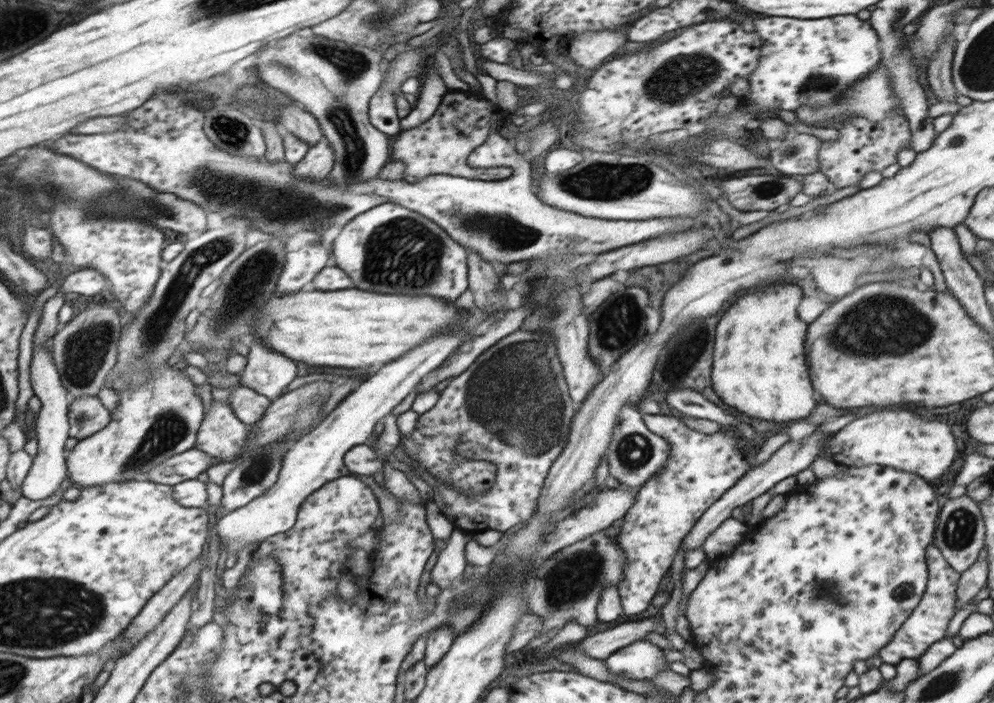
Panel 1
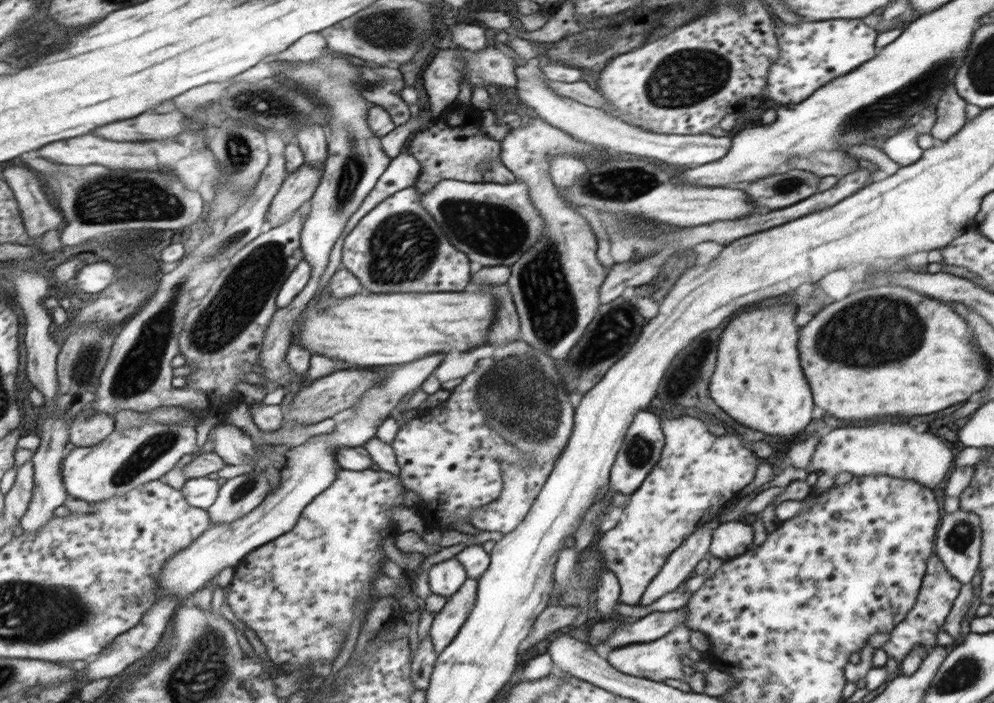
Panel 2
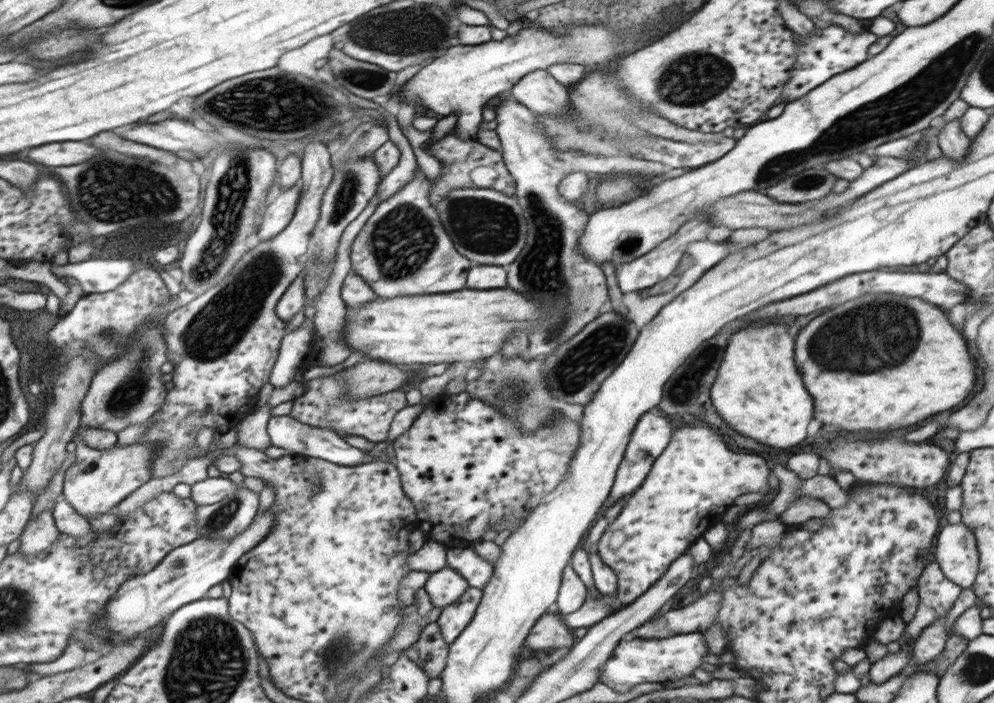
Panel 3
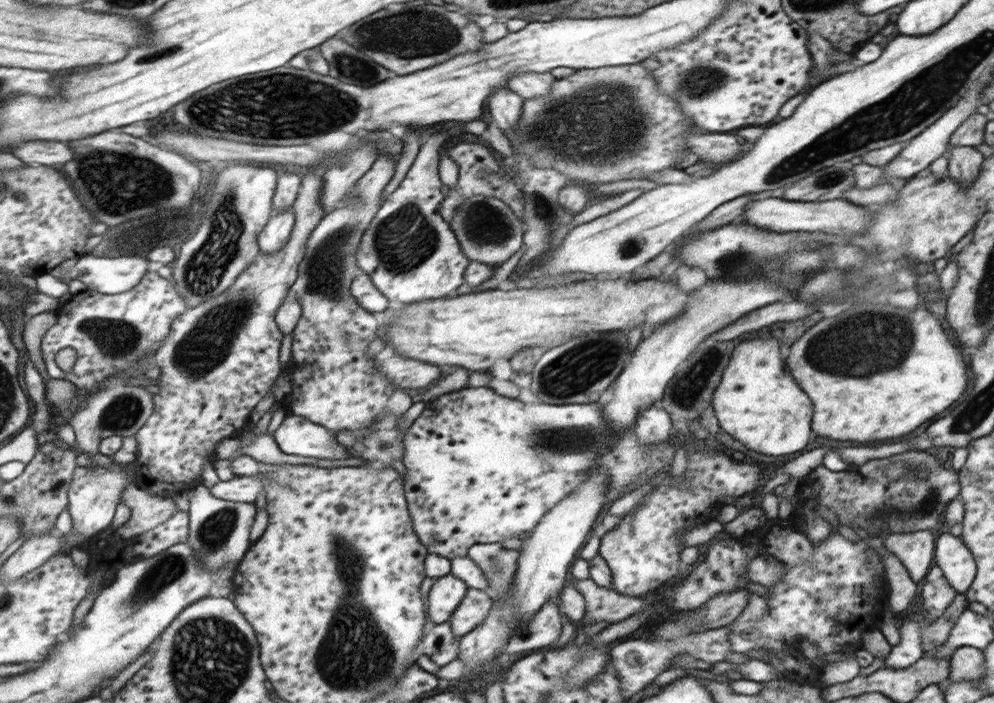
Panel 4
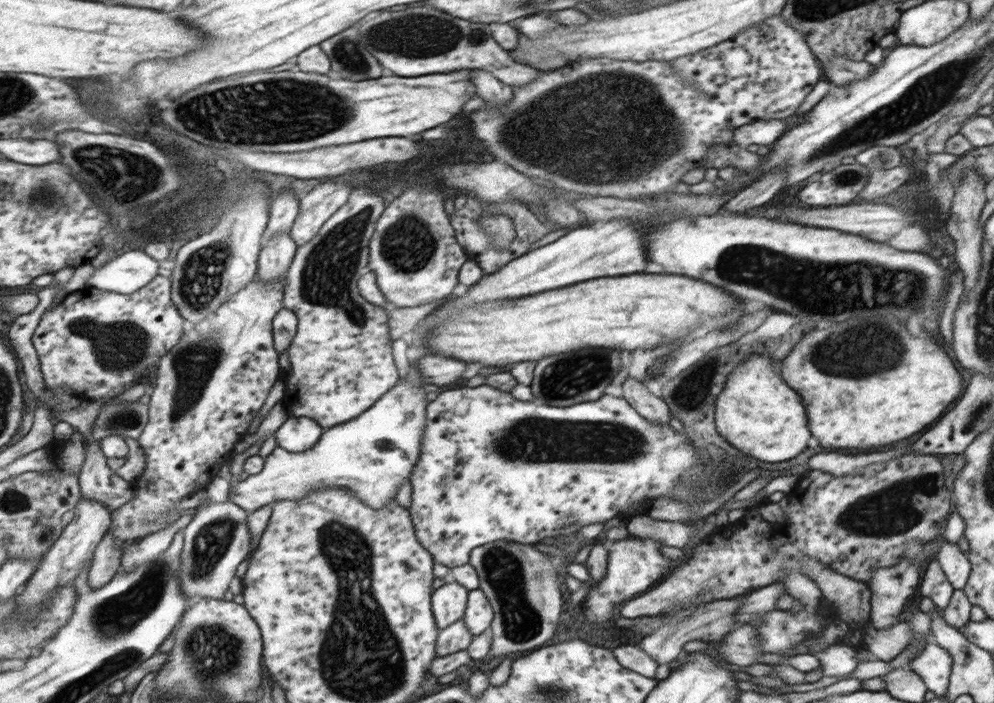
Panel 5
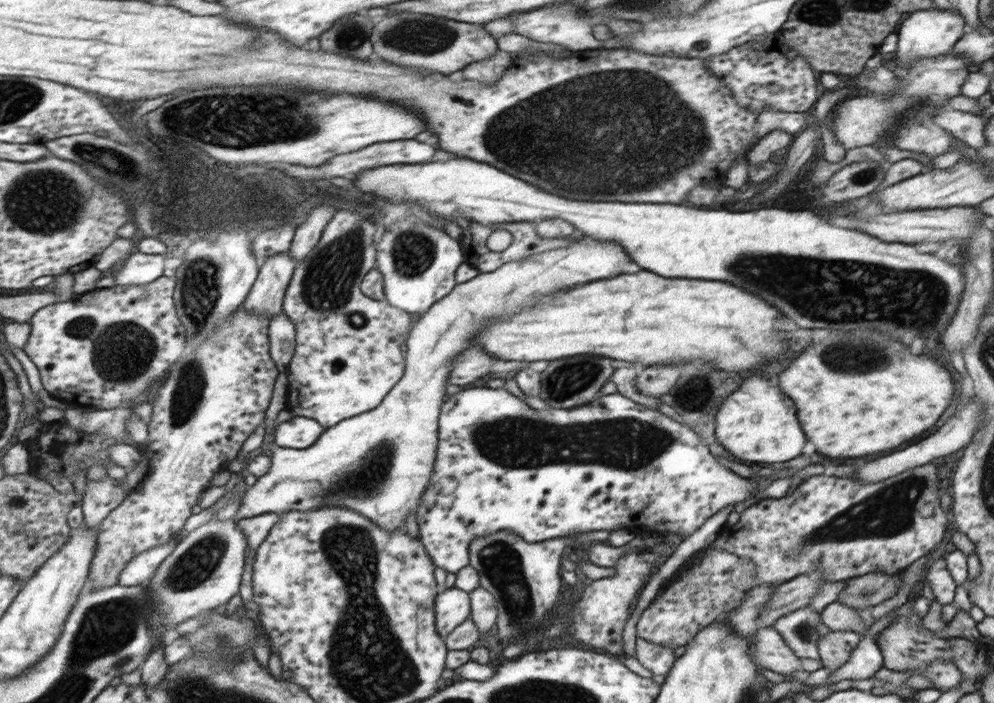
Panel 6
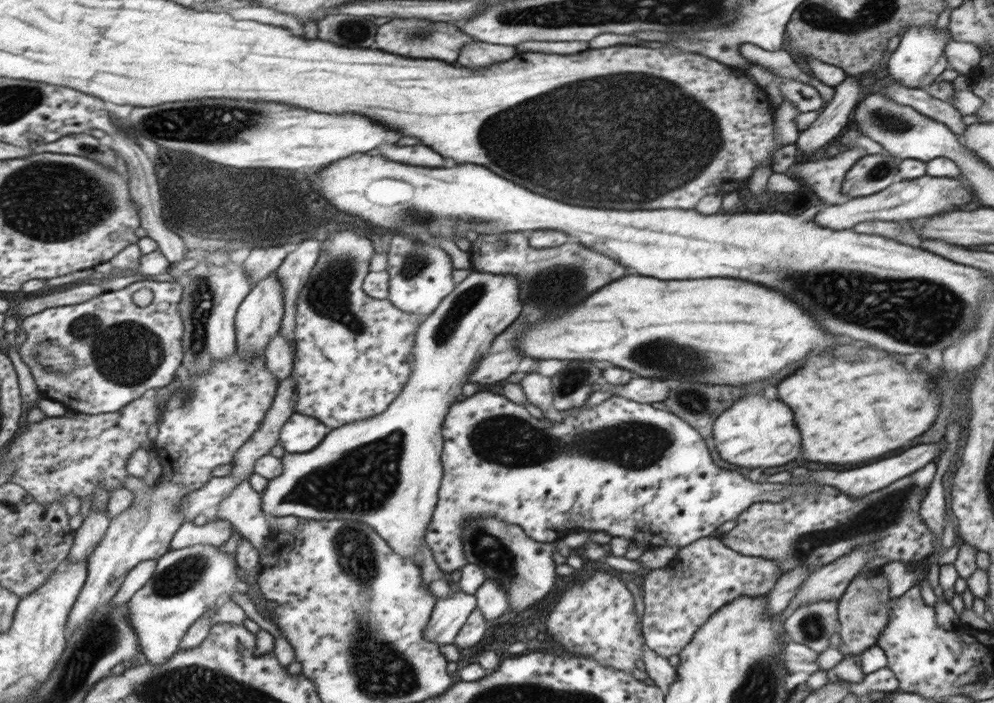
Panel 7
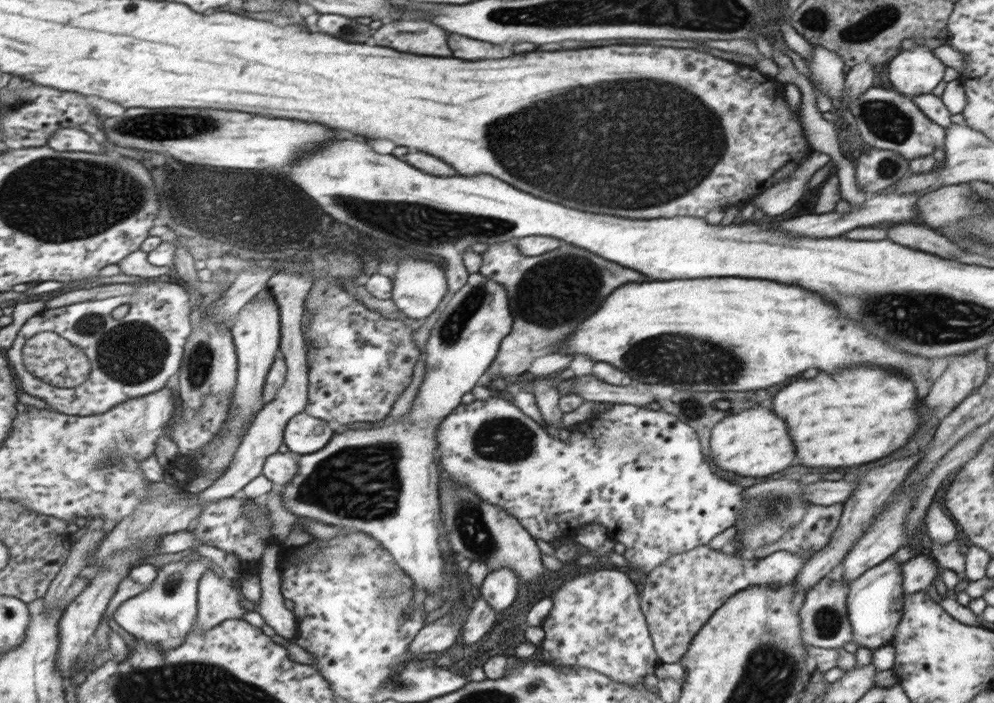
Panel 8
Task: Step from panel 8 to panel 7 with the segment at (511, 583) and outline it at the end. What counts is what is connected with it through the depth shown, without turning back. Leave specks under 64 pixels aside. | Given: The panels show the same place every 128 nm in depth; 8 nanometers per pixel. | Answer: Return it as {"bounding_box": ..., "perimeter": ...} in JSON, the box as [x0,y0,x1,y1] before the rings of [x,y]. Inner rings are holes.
{"bounding_box":[473,579,510,622],"perimeter":[[[486,579],[473,595],[476,598],[477,610],[480,610],[482,616],[488,621],[493,622],[504,612],[509,611],[510,600],[508,600],[508,594],[494,580]]]}

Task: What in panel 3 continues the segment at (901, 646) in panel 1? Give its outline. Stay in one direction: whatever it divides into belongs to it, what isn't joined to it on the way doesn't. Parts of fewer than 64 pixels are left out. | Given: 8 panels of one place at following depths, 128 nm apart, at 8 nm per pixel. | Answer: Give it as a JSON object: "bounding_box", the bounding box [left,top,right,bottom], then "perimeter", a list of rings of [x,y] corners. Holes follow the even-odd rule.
{"bounding_box":[904,561,963,638],"perimeter":[[[936,561],[924,567],[922,574],[918,577],[917,588],[918,596],[920,597],[918,609],[916,610],[916,614],[914,614],[914,618],[905,623],[906,627],[904,631],[911,638],[916,638],[924,628],[930,626],[930,624],[934,624],[934,622],[948,614],[954,602],[960,596],[960,591],[963,589],[946,578],[946,575],[944,575],[940,565]]]}

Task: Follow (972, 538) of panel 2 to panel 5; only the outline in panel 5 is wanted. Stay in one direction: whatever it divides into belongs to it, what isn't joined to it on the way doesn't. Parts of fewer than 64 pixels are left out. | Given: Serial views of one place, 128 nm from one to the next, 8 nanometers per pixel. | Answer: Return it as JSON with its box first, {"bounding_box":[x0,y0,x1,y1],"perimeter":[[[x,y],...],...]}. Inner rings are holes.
{"bounding_box":[934,541,971,590],"perimeter":[[[944,541],[934,558],[940,563],[948,582],[955,590],[963,590],[970,573],[971,562],[956,543]]]}

